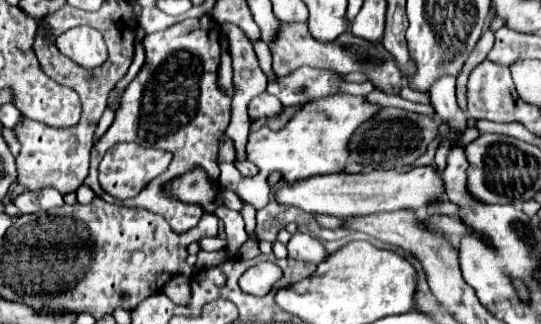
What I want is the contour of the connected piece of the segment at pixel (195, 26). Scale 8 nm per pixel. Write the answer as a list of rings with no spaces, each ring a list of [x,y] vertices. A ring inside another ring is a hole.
[[[211,16],[183,20],[167,28],[165,32],[147,34],[143,38],[145,64],[127,86],[127,92],[123,94],[123,104],[119,112],[115,112],[111,128],[91,150],[91,168],[85,184],[93,188],[99,198],[115,202],[107,192],[103,192],[98,179],[98,166],[107,148],[117,142],[137,142],[143,146],[163,148],[173,154],[169,168],[165,170],[165,174],[157,176],[153,182],[147,184],[141,196],[137,196],[137,202],[127,202],[127,206],[145,208],[153,214],[167,218],[167,224],[173,232],[187,232],[199,222],[203,210],[197,204],[193,206],[167,200],[159,192],[159,184],[171,180],[171,176],[187,172],[187,168],[191,168],[193,164],[203,166],[211,178],[219,176],[217,146],[219,138],[229,126],[231,116],[231,98],[227,98],[227,94],[223,94],[217,86],[217,66],[221,54],[219,38],[221,26]]]

